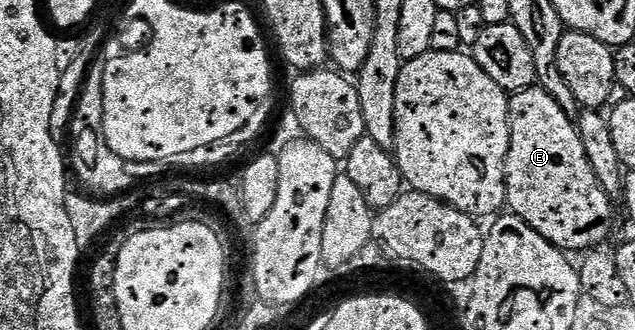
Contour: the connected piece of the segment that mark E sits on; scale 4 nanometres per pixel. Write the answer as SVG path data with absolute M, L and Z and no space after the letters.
M535 84L526 90L515 90L510 99L510 143L506 157L506 203L509 213L524 220L544 240L554 246L571 248L589 230L594 230L610 214L612 199L606 195L596 172L592 172L592 164L588 164L588 152L584 152L584 144L580 144L580 136L575 119L556 104L549 92Z

